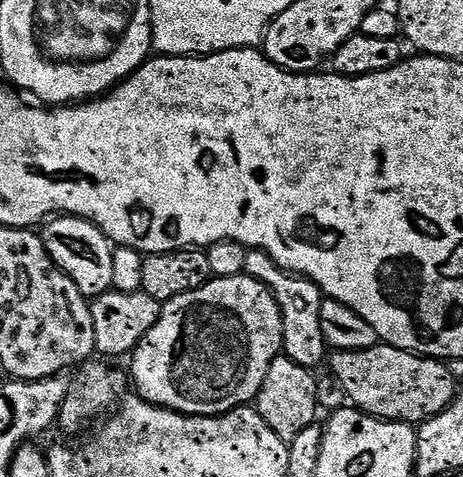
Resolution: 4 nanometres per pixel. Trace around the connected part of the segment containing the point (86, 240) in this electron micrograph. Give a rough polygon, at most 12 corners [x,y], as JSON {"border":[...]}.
{"border":[[93,221],[43,226],[50,259],[83,297],[112,289],[114,246]]}

